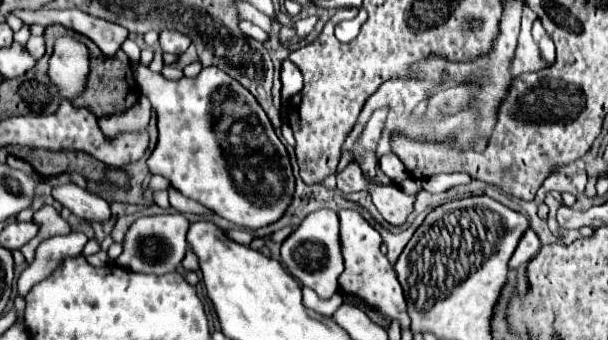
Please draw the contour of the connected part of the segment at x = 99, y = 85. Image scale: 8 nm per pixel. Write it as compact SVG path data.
M119 51L111 59L107 59L103 55L101 57L93 55L91 57L91 75L89 75L87 91L81 97L75 98L72 104L78 108L85 107L85 109L91 109L95 113L95 117L105 117L105 115L127 111L137 101L135 91L139 91L139 87L135 85L129 57L123 51Z

